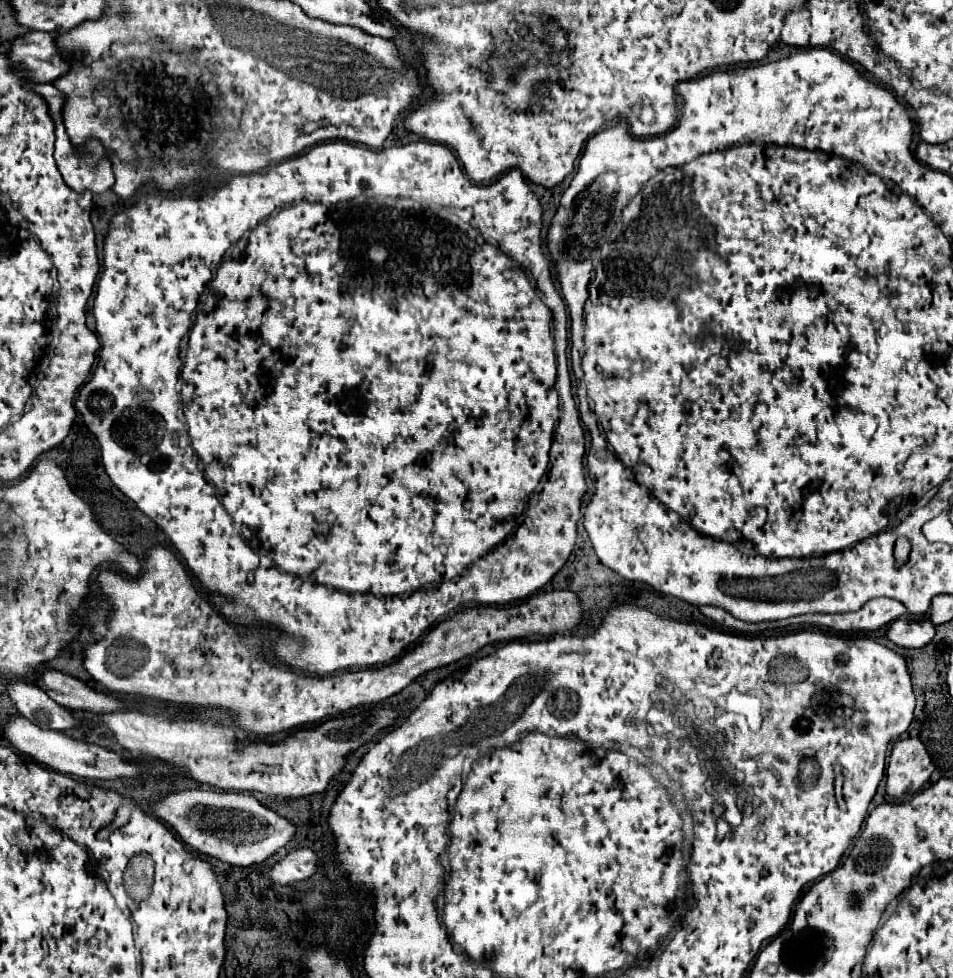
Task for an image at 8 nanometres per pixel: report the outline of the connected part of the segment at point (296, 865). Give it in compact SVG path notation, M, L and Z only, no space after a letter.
M295 849L285 859L269 869L271 883L289 885L295 881L309 879L315 873L315 855L311 849Z

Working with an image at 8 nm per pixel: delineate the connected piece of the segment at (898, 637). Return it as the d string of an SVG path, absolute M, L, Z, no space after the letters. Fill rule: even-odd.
M895 619L887 629L887 639L903 649L919 649L927 645L935 637L935 627L929 623L929 619L923 621L907 621L907 619Z

